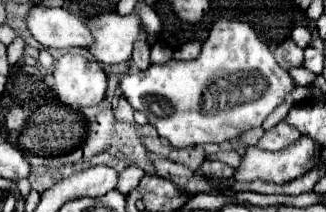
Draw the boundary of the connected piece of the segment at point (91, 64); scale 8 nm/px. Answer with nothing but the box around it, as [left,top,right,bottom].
[54,53,106,105]

